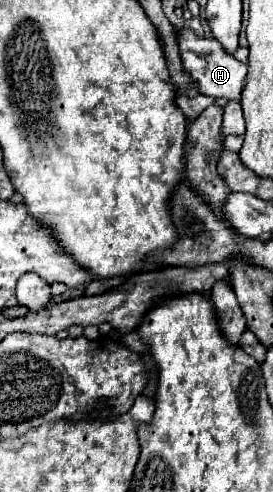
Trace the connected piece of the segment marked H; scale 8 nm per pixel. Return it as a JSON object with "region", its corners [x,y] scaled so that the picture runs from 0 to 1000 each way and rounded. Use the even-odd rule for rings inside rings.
{"region":[[[652,63],[652,87],[659,87],[659,104],[667,104],[659,116],[674,128],[674,140],[696,144],[711,165],[725,165],[740,193],[769,193],[769,197],[828,201],[828,205],[879,205],[894,161],[908,152],[901,128],[835,112],[806,87],[784,87],[784,79],[725,75],[703,63]]]}

